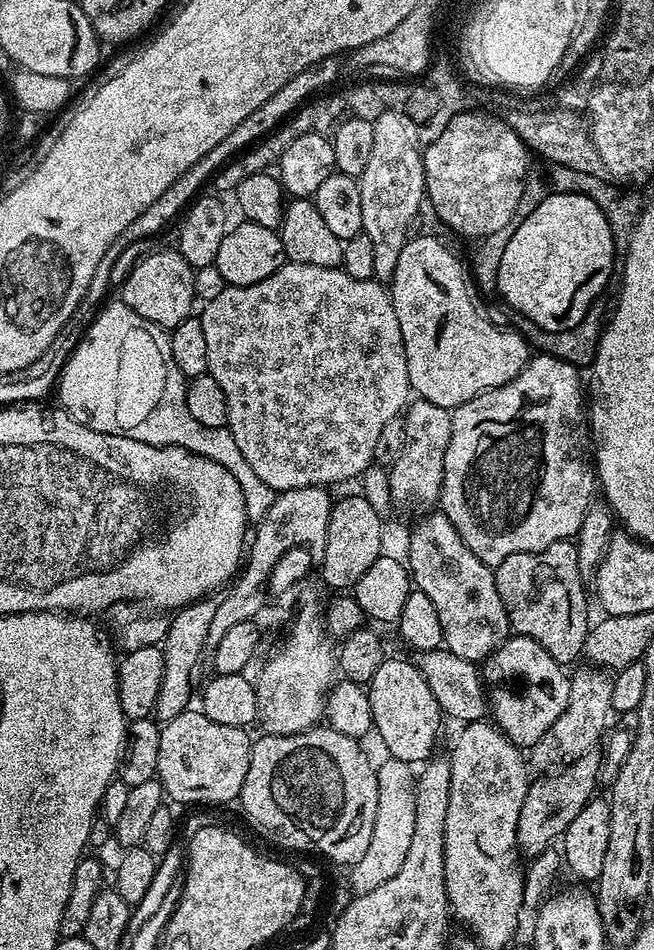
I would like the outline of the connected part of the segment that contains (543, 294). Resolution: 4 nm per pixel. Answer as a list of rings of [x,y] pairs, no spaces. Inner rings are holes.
[[[580,192],[545,195],[536,209],[511,229],[512,237],[505,242],[495,265],[495,291],[542,332],[561,332],[578,326],[599,301],[596,299],[603,294],[612,276],[612,259],[616,256],[618,241],[603,210],[594,203],[591,195]]]

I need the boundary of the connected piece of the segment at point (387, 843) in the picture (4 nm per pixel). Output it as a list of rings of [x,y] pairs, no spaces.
[[[385,759],[384,765],[376,768],[376,777],[378,778],[378,814],[374,814],[374,835],[370,838],[370,846],[366,849],[366,854],[357,864],[351,865],[352,872],[352,892],[355,895],[370,894],[370,890],[375,890],[382,886],[382,882],[390,882],[398,870],[406,862],[410,854],[410,840],[414,838],[414,818],[416,817],[416,796],[414,793],[414,772],[410,769],[409,761]]]

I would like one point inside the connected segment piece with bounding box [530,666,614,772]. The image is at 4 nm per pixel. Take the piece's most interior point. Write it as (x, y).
(579, 727)

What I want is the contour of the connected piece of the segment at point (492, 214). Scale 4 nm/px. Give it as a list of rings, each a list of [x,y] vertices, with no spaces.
[[[469,110],[458,114],[454,118],[450,118],[450,122],[446,122],[446,126],[442,130],[442,134],[438,134],[438,138],[427,141],[426,147],[423,149],[425,189],[427,203],[432,203],[432,208],[436,211],[436,220],[439,223],[450,226],[455,232],[462,230],[462,238],[472,238],[472,236],[492,236],[495,232],[500,232],[504,227],[507,229],[517,221],[514,215],[514,204],[518,198],[518,190],[520,190],[520,176],[522,176],[522,166],[524,166],[525,156],[500,156],[500,136],[502,136],[502,118],[499,115],[491,116],[488,112],[475,112]]]

